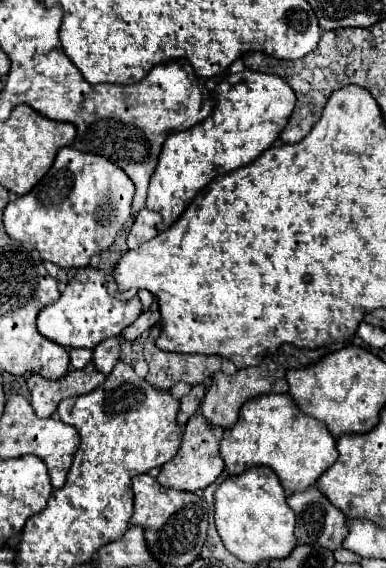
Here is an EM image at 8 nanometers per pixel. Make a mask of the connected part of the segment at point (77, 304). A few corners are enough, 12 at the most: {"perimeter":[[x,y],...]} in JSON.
{"perimeter":[[86,266],[38,314],[38,332],[64,348],[94,348],[140,314],[114,300]]}

